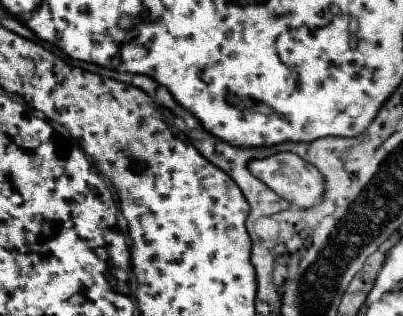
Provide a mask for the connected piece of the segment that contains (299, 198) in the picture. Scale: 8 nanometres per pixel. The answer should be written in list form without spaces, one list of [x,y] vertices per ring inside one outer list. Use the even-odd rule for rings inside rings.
[[[278,152],[264,160],[252,160],[248,168],[250,172],[254,172],[254,176],[258,176],[266,186],[270,186],[278,196],[282,196],[296,208],[304,208],[304,210],[312,208],[324,196],[324,176],[320,174],[320,170],[308,164],[306,160],[302,160],[300,156],[294,156],[292,152]]]

